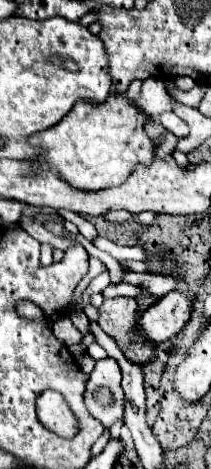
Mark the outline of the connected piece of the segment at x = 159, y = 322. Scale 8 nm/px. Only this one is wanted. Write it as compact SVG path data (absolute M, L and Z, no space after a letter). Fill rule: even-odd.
M170 291L138 315L138 333L154 345L170 341L186 325L190 311L192 297L184 297L180 291Z

